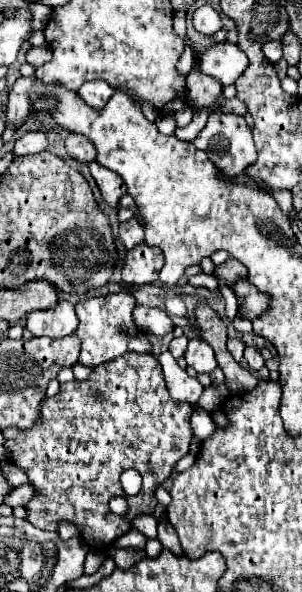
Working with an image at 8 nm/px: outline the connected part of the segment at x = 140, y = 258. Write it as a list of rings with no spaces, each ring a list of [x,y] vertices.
[[[145,242],[137,244],[133,250],[127,250],[123,264],[123,282],[127,284],[151,284],[157,280],[161,266],[165,264],[165,256],[157,246],[145,246]]]

